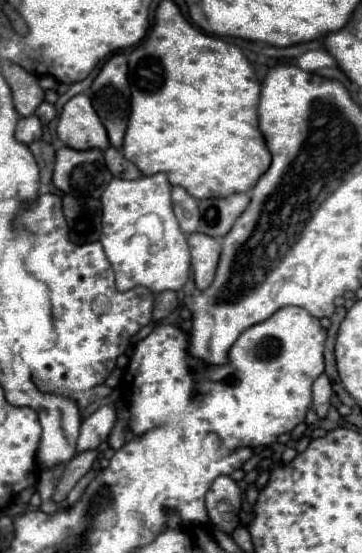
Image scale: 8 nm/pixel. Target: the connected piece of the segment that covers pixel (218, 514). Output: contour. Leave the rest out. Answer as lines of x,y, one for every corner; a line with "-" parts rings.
219,476
213,482
205,502
207,502
209,518
219,530
223,530
225,534
231,534
239,526
241,492
229,476

